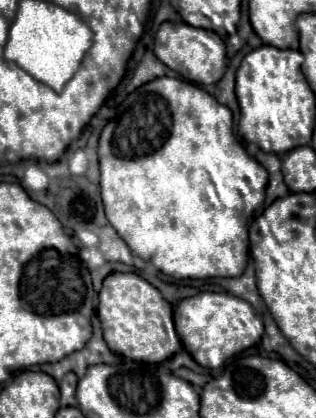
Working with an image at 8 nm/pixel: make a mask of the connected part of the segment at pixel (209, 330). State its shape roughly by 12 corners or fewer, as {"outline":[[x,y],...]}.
{"outline":[[228,292],[182,300],[174,326],[204,368],[258,344],[264,324]]}

